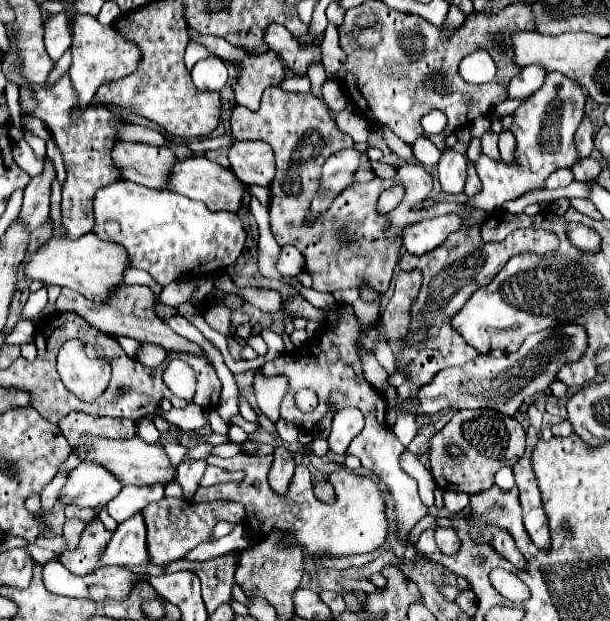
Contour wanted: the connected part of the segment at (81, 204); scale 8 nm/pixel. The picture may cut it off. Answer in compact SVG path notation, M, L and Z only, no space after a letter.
M64 75L50 91L34 85L32 99L36 101L34 115L48 125L48 129L52 131L52 135L62 151L62 157L64 157L64 167L66 167L68 179L62 187L62 225L64 225L68 237L78 239L80 235L86 235L92 231L94 191L98 187L114 183L118 179L118 171L112 167L112 161L110 161L110 147L118 141L114 127L122 119L118 115L112 115L108 109L104 109L100 105L92 105L84 111L84 115L80 119L72 121L70 111L76 105L76 93L72 89L68 75Z

